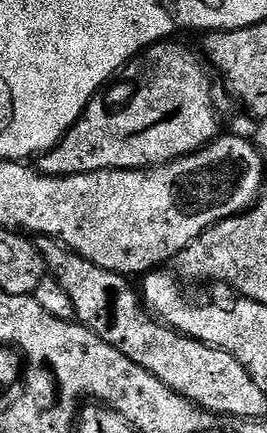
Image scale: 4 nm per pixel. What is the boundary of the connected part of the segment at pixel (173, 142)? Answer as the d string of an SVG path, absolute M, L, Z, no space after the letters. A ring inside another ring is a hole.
M160 42L146 53L151 64L140 70L139 89L124 108L107 108L103 98L93 98L78 122L63 135L62 142L38 157L38 171L45 176L76 176L86 172L157 168L183 156L192 156L216 139L221 129L219 112L215 109L215 88L211 85L212 69L205 66L204 57L198 51L191 52L189 45L171 43L175 42Z

